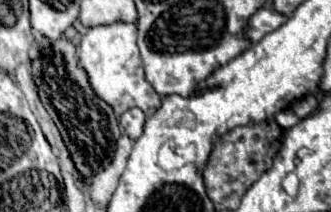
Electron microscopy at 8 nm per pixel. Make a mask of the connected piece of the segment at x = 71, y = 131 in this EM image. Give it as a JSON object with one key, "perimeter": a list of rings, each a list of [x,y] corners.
{"perimeter":[[[41,37],[41,57],[33,63],[33,79],[39,89],[43,107],[51,115],[69,149],[75,169],[79,171],[81,179],[89,183],[91,177],[99,173],[95,169],[103,169],[103,165],[111,163],[115,153],[113,143],[121,137],[121,127],[117,123],[115,111],[91,89],[85,69],[79,67],[77,47],[71,39],[61,37],[57,41],[51,41],[47,37]]]}

